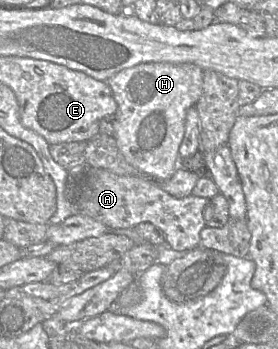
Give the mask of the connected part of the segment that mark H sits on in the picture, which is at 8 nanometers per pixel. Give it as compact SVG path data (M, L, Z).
M142 63L121 70L106 81L118 105L114 135L117 147L125 160L141 175L163 182L179 168L179 147L185 133L187 111L196 105L202 95L203 74L204 70L193 63Z

